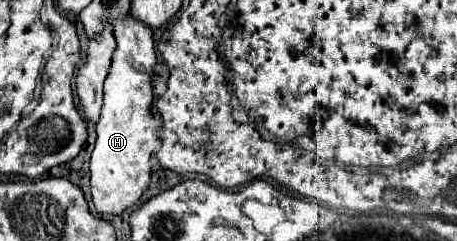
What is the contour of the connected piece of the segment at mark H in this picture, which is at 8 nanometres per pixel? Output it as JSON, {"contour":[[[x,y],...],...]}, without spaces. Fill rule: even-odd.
{"contour":[[[127,16],[123,22],[115,22],[115,38],[117,38],[117,50],[113,56],[113,64],[109,68],[109,76],[105,80],[105,100],[101,108],[101,120],[97,124],[97,142],[95,150],[91,154],[91,200],[95,204],[95,210],[99,216],[119,216],[127,208],[131,208],[143,192],[149,188],[151,180],[151,156],[157,150],[157,134],[151,114],[151,102],[153,102],[153,78],[155,78],[155,44],[153,34],[147,26]]]}

